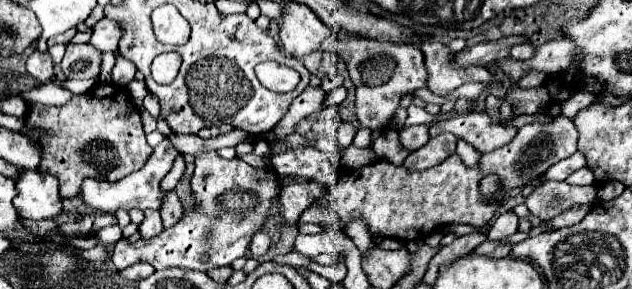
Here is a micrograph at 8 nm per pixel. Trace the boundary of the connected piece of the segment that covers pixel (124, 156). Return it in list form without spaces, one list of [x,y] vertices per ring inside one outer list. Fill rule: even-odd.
[[[100,82],[84,94],[74,94],[64,106],[32,104],[24,120],[26,128],[22,128],[20,134],[36,140],[36,144],[44,148],[44,160],[40,162],[40,168],[52,172],[60,180],[62,198],[78,196],[86,178],[106,178],[108,182],[120,180],[130,172],[140,170],[152,154],[142,130],[140,110],[132,100],[130,90],[122,84]],[[32,128],[40,128],[44,134],[34,138],[32,132],[28,132]]]

